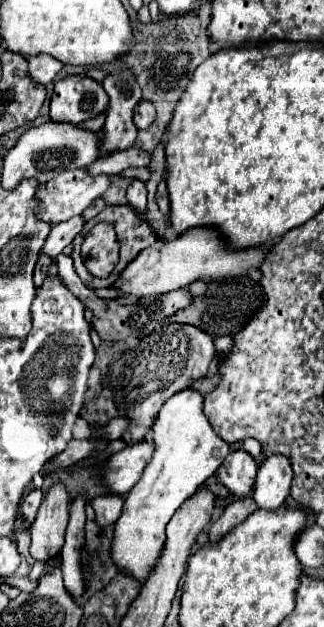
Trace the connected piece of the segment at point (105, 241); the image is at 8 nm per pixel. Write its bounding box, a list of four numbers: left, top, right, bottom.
[81,223,119,277]

